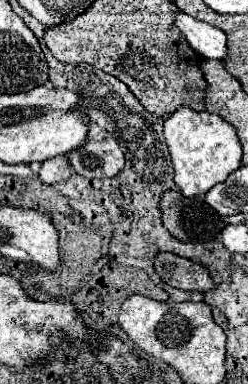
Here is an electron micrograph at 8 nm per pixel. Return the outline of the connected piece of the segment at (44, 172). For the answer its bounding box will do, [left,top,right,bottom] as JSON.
[39,156,73,184]

